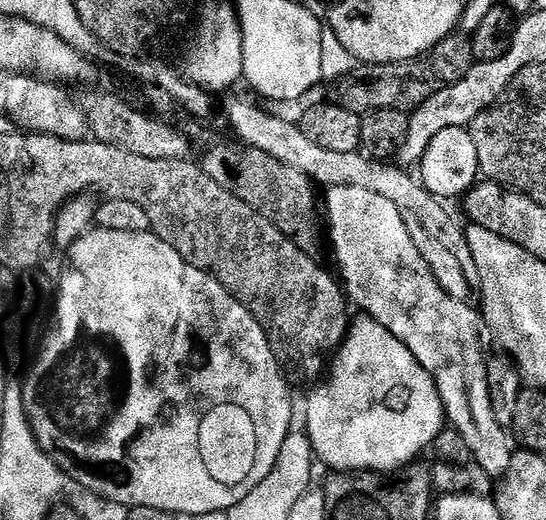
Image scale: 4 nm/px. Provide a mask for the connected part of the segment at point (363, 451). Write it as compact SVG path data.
M360 316L357 322L355 319L349 325L344 343L331 359L330 373L316 388L308 398L306 433L312 442L313 455L332 466L328 468L336 472L399 470L415 463L419 459L416 457L427 446L429 449L446 428L442 396L436 387L433 371L424 368L404 342L397 340L389 330L382 328L382 324L367 316Z

